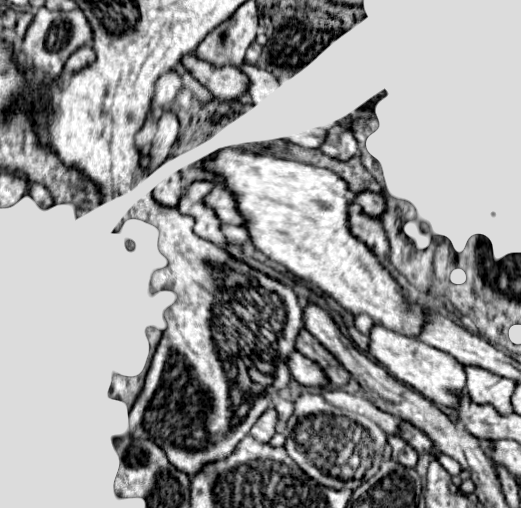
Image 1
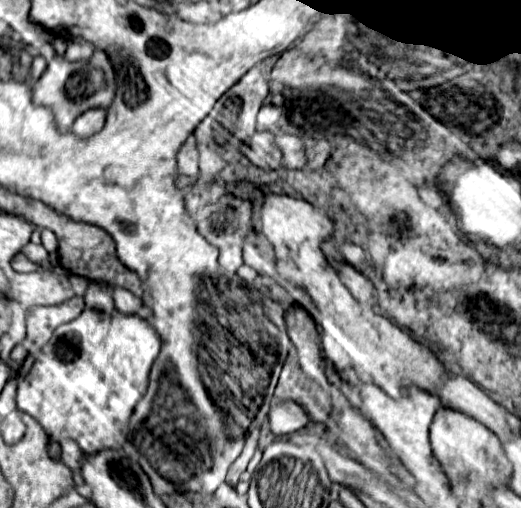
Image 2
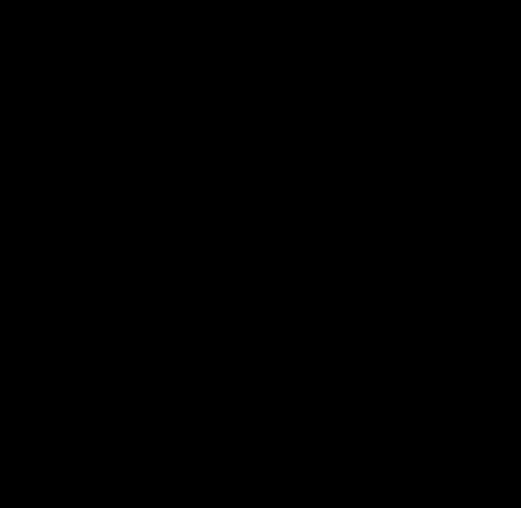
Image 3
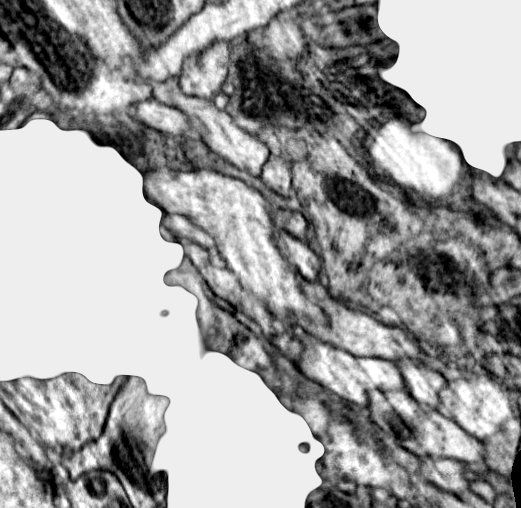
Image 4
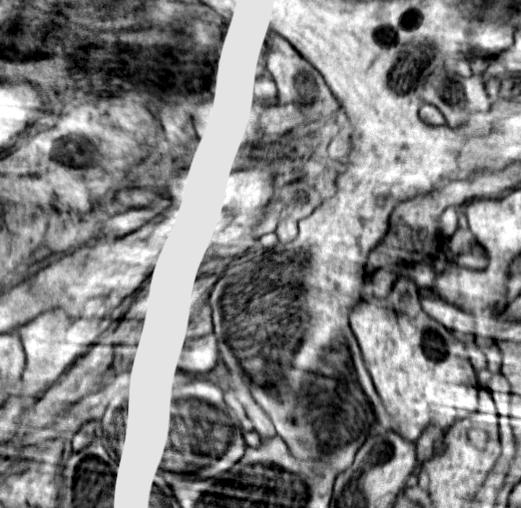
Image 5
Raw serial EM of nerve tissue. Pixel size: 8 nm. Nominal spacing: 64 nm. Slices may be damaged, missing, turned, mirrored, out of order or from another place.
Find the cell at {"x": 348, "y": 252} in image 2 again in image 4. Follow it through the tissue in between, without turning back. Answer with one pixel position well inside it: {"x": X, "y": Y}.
{"x": 291, "y": 221}

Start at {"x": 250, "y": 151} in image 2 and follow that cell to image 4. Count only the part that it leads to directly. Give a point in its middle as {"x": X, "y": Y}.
{"x": 150, "y": 113}

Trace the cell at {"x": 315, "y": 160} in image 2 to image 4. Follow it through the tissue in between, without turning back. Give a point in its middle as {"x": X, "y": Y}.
{"x": 276, "y": 175}

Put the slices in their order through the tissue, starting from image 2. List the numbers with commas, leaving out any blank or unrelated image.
2, 5, 1, 4

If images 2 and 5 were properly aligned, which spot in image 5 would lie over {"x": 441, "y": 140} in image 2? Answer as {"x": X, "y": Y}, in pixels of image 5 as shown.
{"x": 42, "y": 73}

